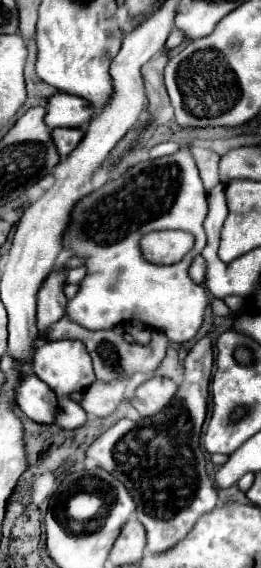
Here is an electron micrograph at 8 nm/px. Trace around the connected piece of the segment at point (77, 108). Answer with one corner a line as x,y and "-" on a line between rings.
54,94
48,100
48,114
46,124
50,128
80,128
82,124
88,124
94,116
94,108
90,102
86,102
80,96
72,94

